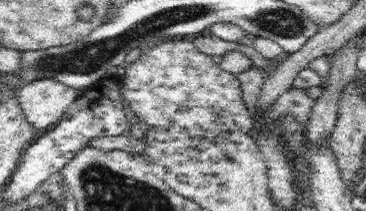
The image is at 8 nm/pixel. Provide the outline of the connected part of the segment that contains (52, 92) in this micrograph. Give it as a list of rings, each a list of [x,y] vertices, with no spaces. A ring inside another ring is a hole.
[[[38,78],[21,85],[16,92],[27,120],[33,125],[33,129],[41,134],[61,120],[61,116],[79,98],[83,90],[67,87],[65,83],[55,79]]]

